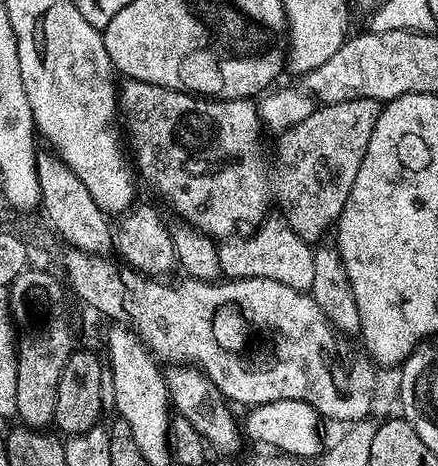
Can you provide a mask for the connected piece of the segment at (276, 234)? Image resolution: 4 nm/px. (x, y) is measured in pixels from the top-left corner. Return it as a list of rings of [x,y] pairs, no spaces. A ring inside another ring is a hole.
[[[269,215],[251,234],[243,238],[228,238],[217,247],[218,262],[221,273],[225,277],[238,279],[270,278],[282,282],[284,286],[307,293],[314,282],[314,248],[309,241],[304,240],[279,215]]]

